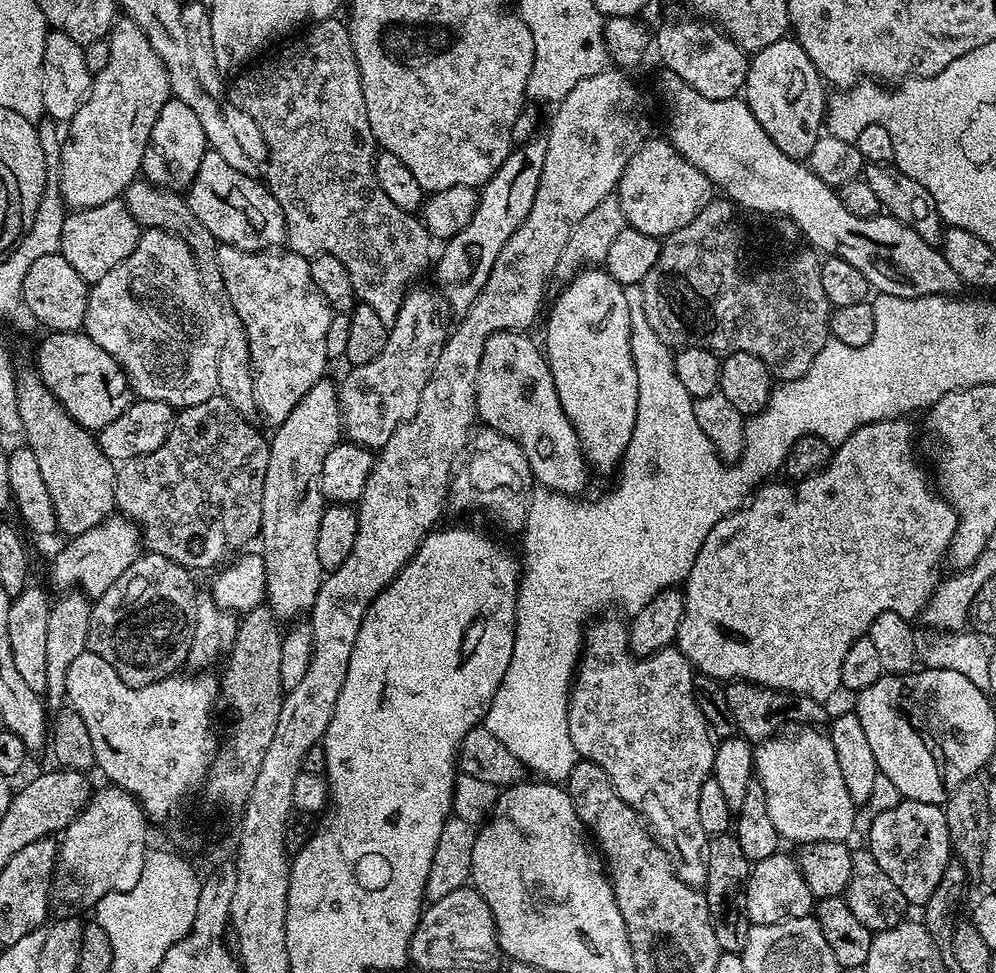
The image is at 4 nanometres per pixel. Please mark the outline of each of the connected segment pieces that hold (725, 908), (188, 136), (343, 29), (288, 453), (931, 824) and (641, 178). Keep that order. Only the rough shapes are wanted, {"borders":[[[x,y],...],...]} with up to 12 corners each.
{"borders":[[[711,837],[702,893],[721,952],[743,953],[750,862]],[[169,98],[150,130],[143,179],[183,193],[209,144]],[[347,23],[226,96],[261,127],[287,247],[391,326],[433,259],[378,186]],[[310,386],[270,436],[259,539],[266,606],[311,613],[326,575],[322,458],[338,388]],[[917,800],[880,812],[867,851],[923,906],[950,859],[943,807]],[[667,139],[626,162],[627,227],[663,238],[686,226],[714,185]]]}

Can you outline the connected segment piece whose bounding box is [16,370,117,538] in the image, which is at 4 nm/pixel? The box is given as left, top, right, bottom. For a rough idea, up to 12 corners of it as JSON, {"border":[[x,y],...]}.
{"border":[[34,370],[17,371],[26,447],[65,537],[117,511],[117,465]]}

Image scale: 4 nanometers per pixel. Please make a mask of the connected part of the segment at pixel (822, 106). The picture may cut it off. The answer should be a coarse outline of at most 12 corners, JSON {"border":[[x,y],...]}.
{"border":[[795,38],[749,59],[742,99],[782,154],[807,161],[826,81]]}

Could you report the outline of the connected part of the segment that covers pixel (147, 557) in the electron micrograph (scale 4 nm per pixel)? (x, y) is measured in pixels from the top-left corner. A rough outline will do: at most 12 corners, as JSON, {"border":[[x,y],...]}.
{"border":[[141,554],[93,603],[87,651],[122,682],[187,661],[189,569]]}

